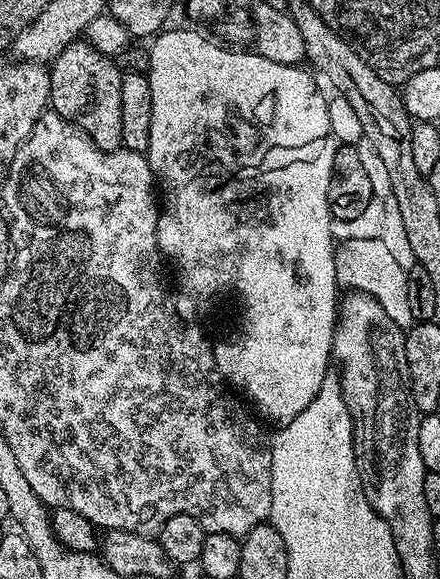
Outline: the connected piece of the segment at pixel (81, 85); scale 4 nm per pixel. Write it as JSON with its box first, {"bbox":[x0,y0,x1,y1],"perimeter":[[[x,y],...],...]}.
{"bbox":[48,40,123,150],"perimeter":[[[84,40],[73,42],[48,67],[49,106],[75,124],[100,150],[122,149],[123,108],[119,100],[121,70],[110,55],[99,52]]]}

